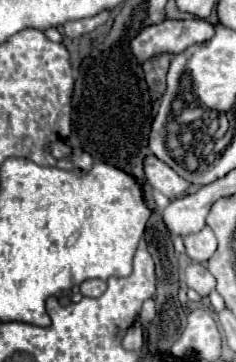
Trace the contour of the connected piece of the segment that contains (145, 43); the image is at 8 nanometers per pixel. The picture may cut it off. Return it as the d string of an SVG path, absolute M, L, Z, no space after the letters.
M165 19L163 23L155 25L155 27L145 27L131 41L131 51L135 51L135 57L139 59L139 63L143 63L153 55L185 51L187 47L191 47L195 43L203 43L203 41L211 39L213 33L215 33L215 29L209 21Z

